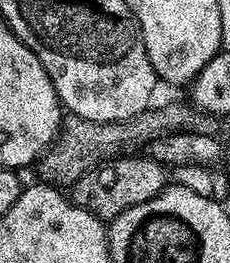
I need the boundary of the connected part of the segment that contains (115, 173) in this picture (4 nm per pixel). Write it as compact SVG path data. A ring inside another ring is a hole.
M131 155L118 157L113 163L97 165L90 169L72 186L72 200L84 211L103 219L113 219L128 207L136 207L136 203L144 203L152 199L168 184L167 166L155 161L149 155Z

